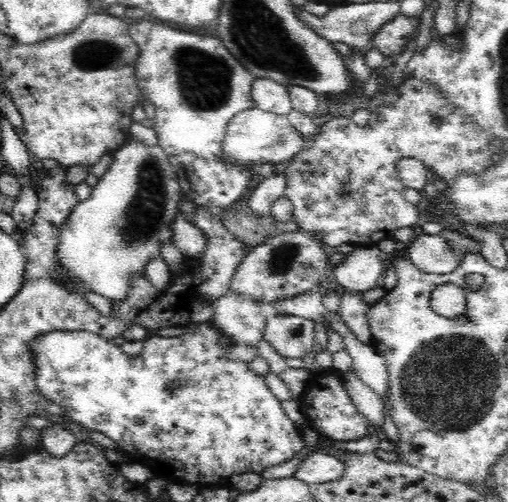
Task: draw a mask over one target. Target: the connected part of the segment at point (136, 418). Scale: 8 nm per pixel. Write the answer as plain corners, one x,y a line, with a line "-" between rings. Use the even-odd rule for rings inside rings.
209,323
191,324
188,331
181,337
159,337
151,333
144,341
142,354
136,357
126,355
119,345
115,345
108,339
101,338
89,331
49,331
45,335
33,338
31,352
35,356
36,385
38,391
53,403
60,405
66,415
72,421
82,424
88,429
104,433
107,437
116,441
118,445
133,457
137,457
139,463
145,464
154,470
156,474
165,477
168,481
173,479
183,480
198,486
204,483
218,483
235,474
249,473
250,471
263,473
265,469
285,463
293,459
299,451
305,448
302,434
291,419
287,418
281,401
269,390
265,382
265,375
257,374
249,368
249,363
230,361
226,358
226,348
230,347
229,338
225,338
217,327

